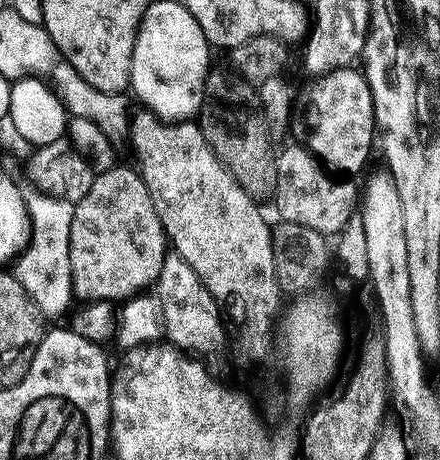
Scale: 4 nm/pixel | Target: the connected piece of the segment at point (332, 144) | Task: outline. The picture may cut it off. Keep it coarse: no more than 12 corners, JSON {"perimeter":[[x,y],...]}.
{"perimeter":[[361,69],[310,86],[308,149],[358,176],[376,146],[374,101]]}

